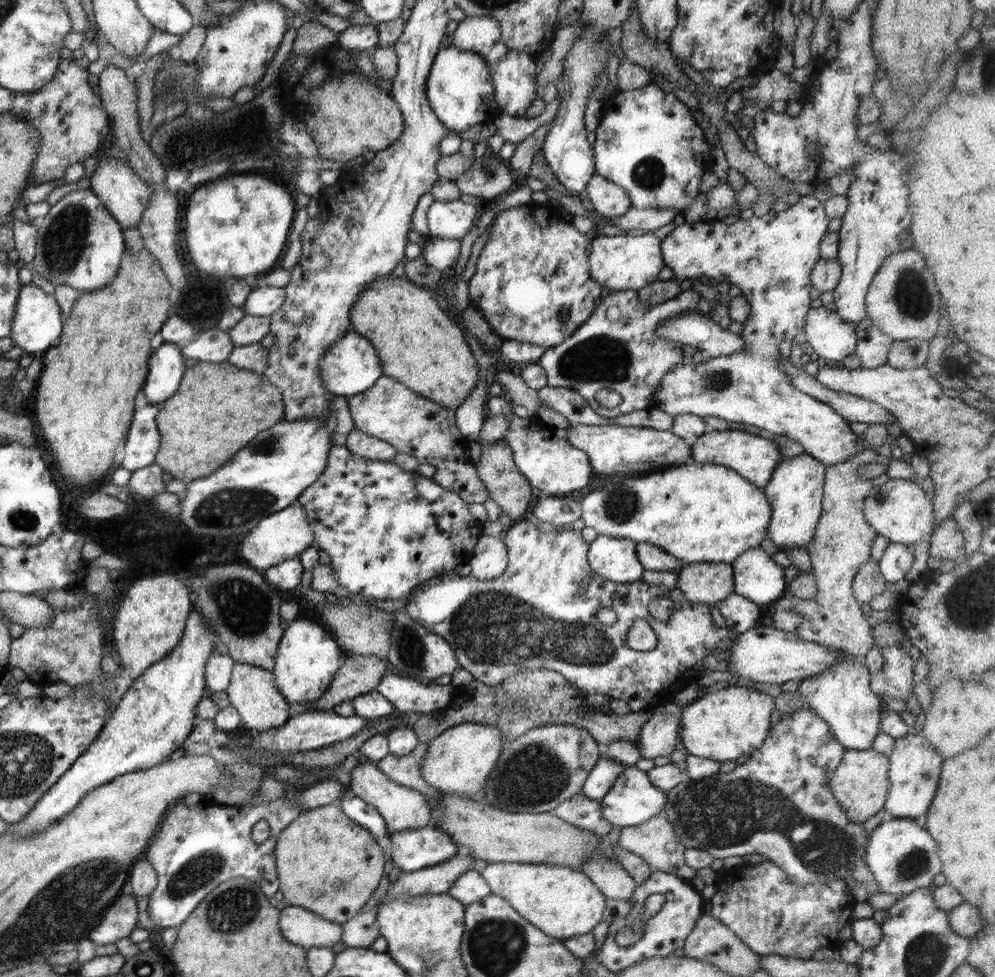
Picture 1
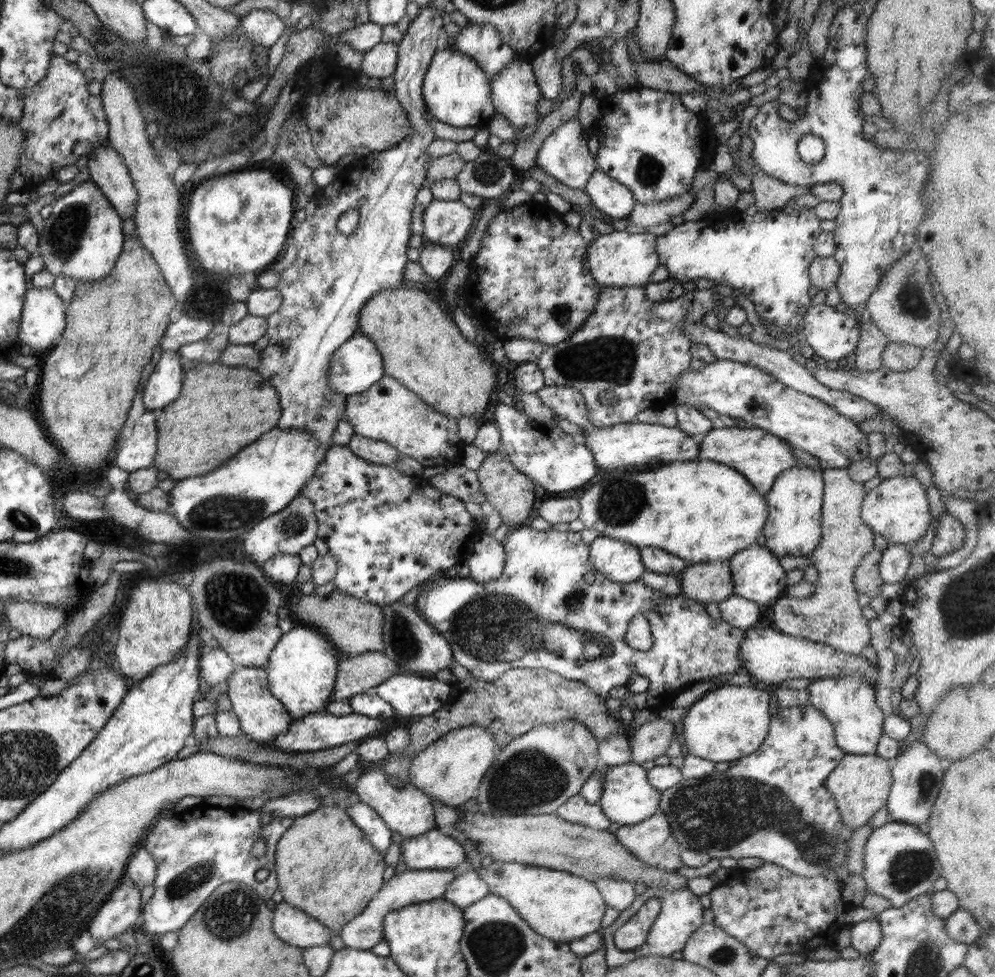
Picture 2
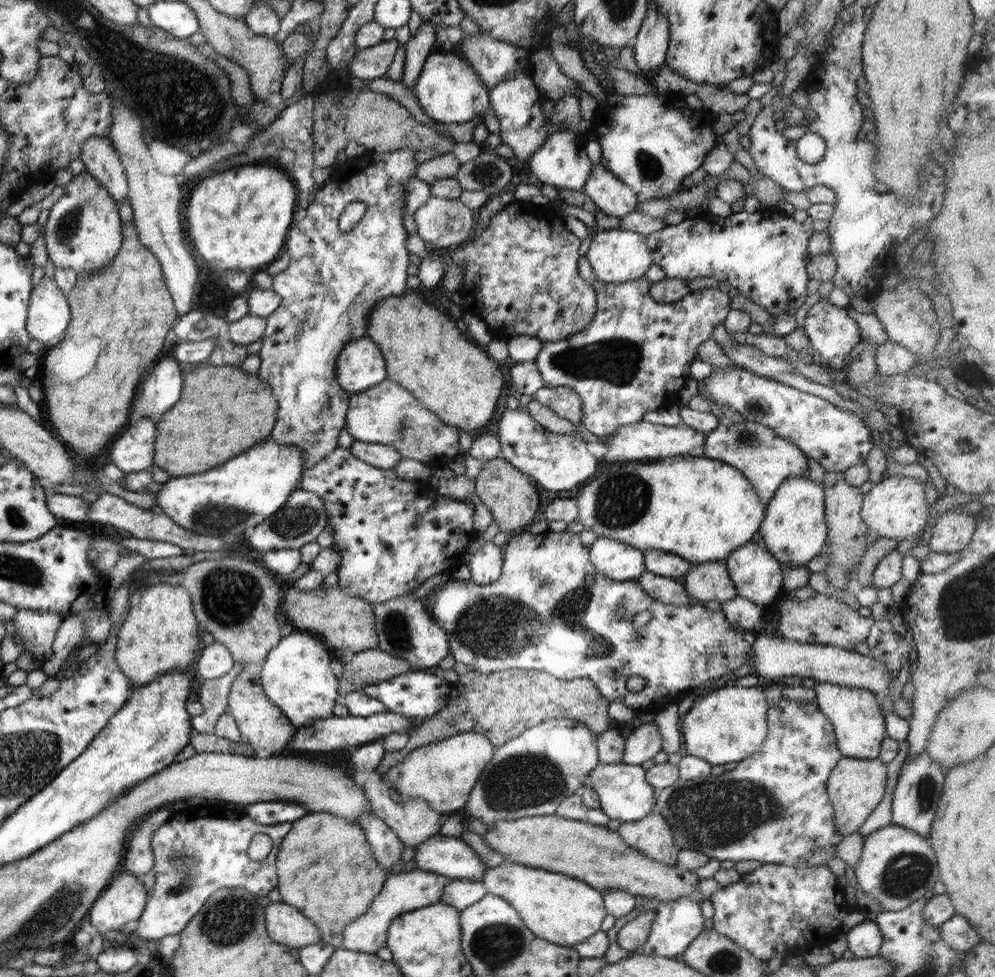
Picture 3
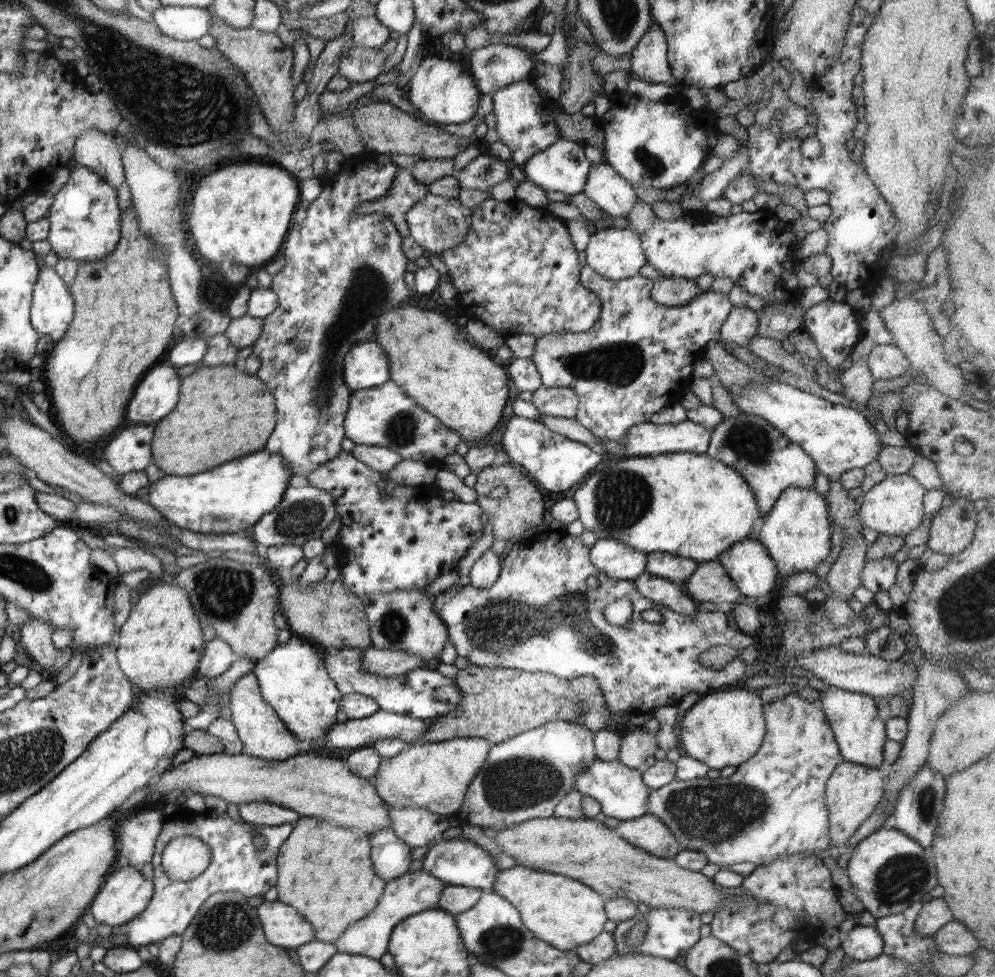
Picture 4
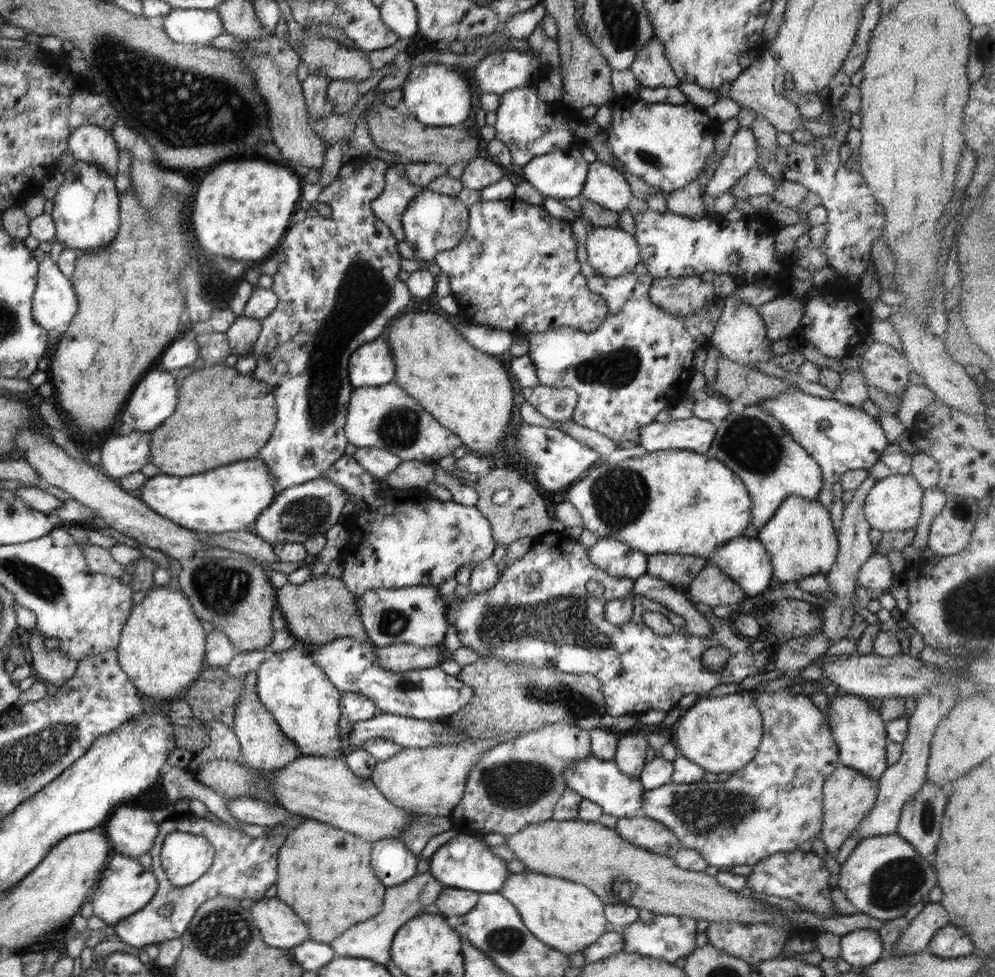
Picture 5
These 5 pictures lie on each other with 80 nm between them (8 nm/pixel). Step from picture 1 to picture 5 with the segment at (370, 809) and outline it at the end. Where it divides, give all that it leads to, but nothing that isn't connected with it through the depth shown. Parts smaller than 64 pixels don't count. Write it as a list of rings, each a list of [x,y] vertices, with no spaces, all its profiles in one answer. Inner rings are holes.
[[[385,838],[372,843],[371,867],[386,889],[414,877],[419,860],[401,839]]]

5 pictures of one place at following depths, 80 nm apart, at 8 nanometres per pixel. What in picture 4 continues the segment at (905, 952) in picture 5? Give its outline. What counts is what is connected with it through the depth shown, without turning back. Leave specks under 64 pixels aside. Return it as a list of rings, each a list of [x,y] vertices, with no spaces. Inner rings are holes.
[[[943,897],[923,901],[923,907],[915,922],[916,932],[920,936],[934,936],[948,921],[953,919],[953,912]]]

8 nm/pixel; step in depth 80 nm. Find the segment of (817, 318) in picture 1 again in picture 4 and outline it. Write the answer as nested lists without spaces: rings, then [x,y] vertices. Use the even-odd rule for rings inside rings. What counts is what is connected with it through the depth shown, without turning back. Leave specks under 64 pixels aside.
[[[828,299],[806,309],[801,330],[809,334],[816,343],[822,358],[834,372],[843,368],[848,363],[848,357],[854,348],[856,336],[859,332],[859,314],[852,306],[838,304]]]

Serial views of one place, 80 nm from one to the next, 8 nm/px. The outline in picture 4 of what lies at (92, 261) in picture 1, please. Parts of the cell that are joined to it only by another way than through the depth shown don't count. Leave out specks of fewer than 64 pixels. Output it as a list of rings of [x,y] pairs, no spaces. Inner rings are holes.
[[[77,165],[70,170],[70,177],[64,187],[55,194],[54,202],[47,212],[49,233],[47,242],[52,246],[58,258],[73,259],[79,264],[103,260],[116,250],[121,240],[121,205],[117,189],[108,183],[100,174],[84,165]]]

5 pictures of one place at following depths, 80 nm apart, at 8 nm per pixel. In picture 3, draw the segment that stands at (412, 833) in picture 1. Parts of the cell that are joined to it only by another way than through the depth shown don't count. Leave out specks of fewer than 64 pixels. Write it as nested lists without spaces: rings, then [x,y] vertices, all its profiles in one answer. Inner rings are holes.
[[[438,834],[423,840],[415,847],[416,852],[413,860],[418,869],[447,876],[450,880],[470,879],[473,881],[481,881],[483,872],[488,868],[482,862],[482,859],[478,857],[474,849],[465,843],[462,838]]]

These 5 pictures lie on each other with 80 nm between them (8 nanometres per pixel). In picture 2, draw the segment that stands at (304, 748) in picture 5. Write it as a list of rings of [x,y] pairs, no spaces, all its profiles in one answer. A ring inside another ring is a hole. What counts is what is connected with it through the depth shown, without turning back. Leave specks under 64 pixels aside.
[[[294,622],[292,629],[280,637],[270,653],[265,669],[270,692],[282,702],[293,719],[327,712],[339,663],[334,647],[318,629]]]

